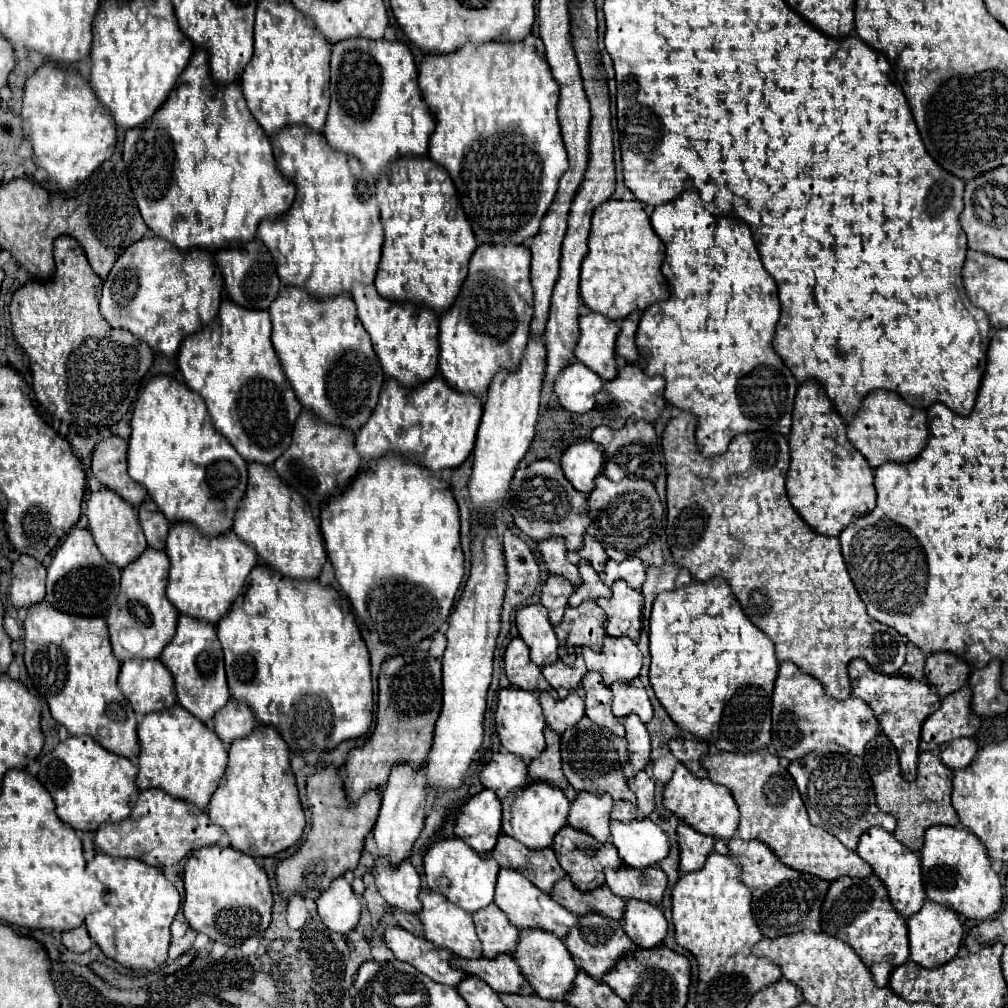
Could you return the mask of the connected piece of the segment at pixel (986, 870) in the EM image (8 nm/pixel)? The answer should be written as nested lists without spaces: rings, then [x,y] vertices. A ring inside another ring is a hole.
[[[936,825],[930,827],[924,835],[924,847],[920,851],[922,859],[922,875],[926,883],[926,897],[930,901],[950,905],[956,913],[968,917],[968,919],[988,919],[1002,907],[1002,883],[998,873],[990,865],[988,851],[982,841],[974,833],[970,833],[964,827],[948,827],[948,825]]]

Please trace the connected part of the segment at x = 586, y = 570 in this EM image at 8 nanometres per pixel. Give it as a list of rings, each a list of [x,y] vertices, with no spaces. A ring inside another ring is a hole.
[[[580,561],[578,569],[580,569],[580,577],[582,577],[582,587],[578,587],[578,589],[572,593],[572,597],[568,599],[568,605],[570,605],[570,607],[578,607],[578,605],[580,605],[582,601],[586,601],[586,599],[612,597],[610,587],[606,587],[606,585],[600,581],[600,577],[598,577],[598,573],[592,569],[592,565],[588,565],[586,561],[584,561],[584,563]]]

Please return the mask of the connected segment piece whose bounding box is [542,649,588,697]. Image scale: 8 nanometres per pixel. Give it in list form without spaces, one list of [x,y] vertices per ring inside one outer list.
[[[576,649],[576,663],[574,663],[574,667],[568,667],[562,661],[556,661],[556,663],[544,667],[542,675],[558,691],[560,697],[566,697],[568,693],[580,693],[580,695],[584,693],[582,679],[584,679],[586,671],[588,669],[584,665],[582,649]]]

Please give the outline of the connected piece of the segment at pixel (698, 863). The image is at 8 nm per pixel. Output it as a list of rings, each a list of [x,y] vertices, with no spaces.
[[[684,821],[678,825],[678,843],[680,843],[680,871],[684,873],[702,869],[706,857],[712,851],[728,853],[726,839],[704,835]]]

